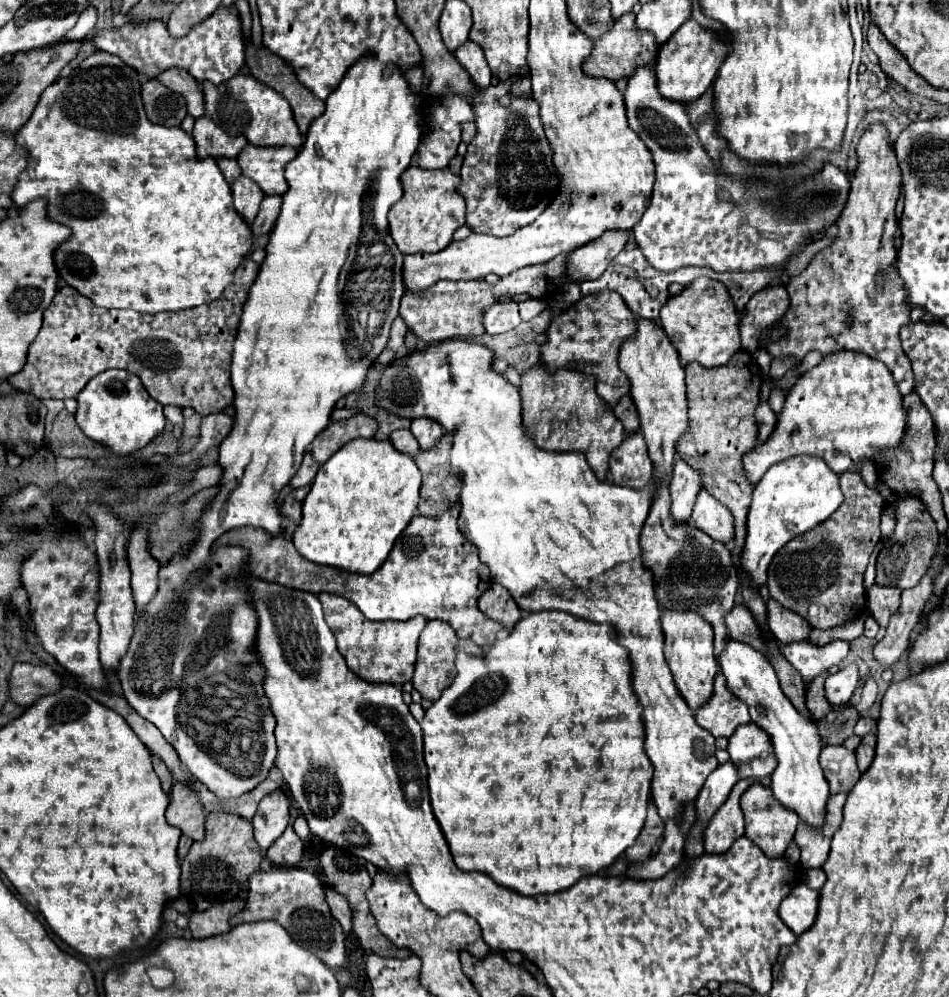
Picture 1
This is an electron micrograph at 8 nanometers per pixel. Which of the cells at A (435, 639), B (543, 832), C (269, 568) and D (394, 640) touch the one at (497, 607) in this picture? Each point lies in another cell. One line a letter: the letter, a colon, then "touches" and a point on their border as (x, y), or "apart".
A: apart
B: touches (515, 623)
C: touches (486, 614)
D: apart

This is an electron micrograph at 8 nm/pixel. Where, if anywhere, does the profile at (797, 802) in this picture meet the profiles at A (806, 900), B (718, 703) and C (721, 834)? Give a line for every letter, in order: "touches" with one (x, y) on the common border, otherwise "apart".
A: apart
B: touches (734, 694)
C: apart

